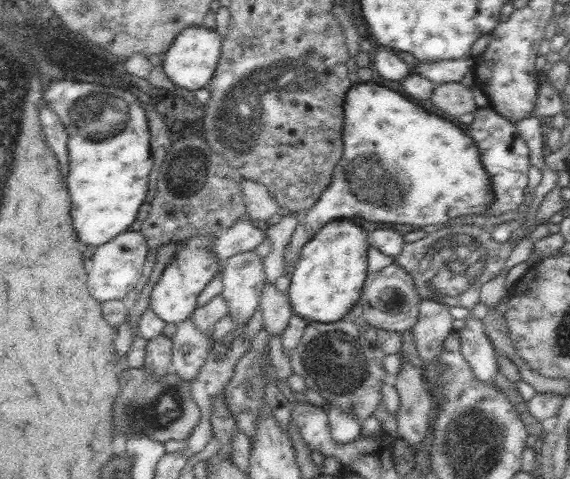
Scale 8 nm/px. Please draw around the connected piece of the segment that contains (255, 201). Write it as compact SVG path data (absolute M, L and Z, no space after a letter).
M247 179L241 181L249 218L265 225L265 221L279 211L280 205L263 184Z

